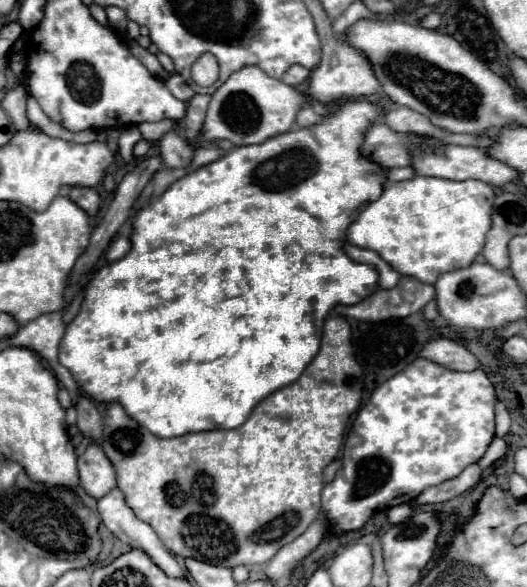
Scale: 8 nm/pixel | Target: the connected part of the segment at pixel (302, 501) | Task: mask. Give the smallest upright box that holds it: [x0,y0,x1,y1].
[103,315,363,567]

